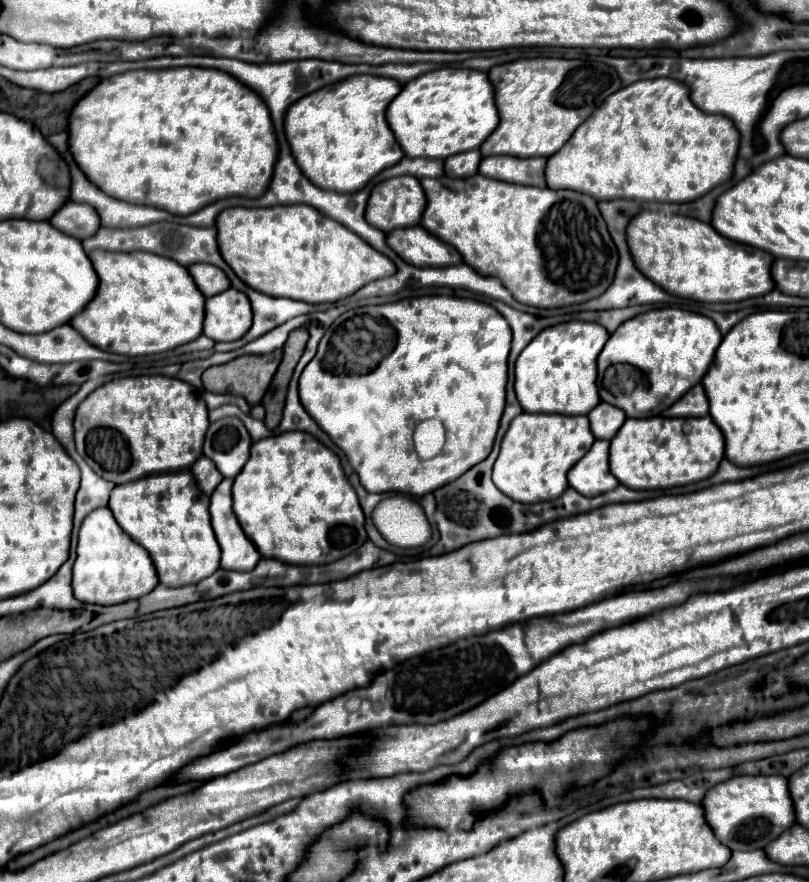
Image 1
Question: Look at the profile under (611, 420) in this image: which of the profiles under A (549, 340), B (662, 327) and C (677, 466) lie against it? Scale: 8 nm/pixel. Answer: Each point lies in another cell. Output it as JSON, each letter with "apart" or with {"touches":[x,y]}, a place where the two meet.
{"A":{"touches":[594,407]},"B":{"touches":[617,407]},"C":{"touches":[619,429]}}

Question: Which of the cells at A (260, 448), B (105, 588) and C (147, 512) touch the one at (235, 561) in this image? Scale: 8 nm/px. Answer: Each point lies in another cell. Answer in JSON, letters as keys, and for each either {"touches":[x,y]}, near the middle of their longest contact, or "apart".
{"A":{"touches":[240,524]},"B":"apart","C":{"touches":[214,532]}}

